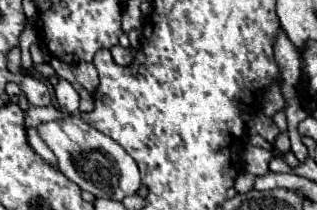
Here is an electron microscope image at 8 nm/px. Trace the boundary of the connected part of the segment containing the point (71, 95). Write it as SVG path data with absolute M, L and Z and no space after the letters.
M60 79L58 85L54 87L54 91L56 91L58 105L60 105L60 109L62 109L64 113L70 113L70 115L78 113L80 95L78 95L78 91L76 91L76 89L66 81L66 79Z

